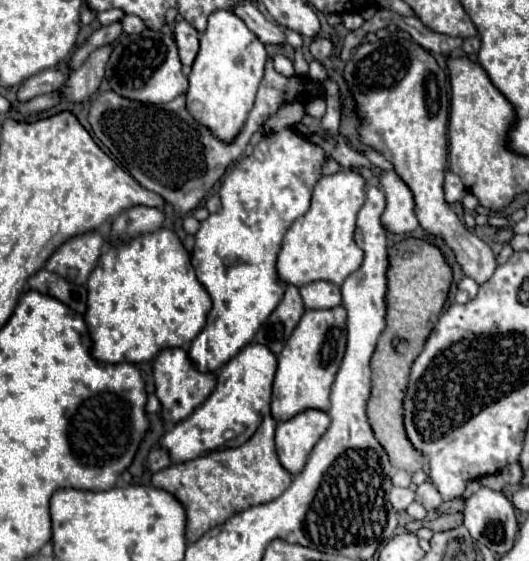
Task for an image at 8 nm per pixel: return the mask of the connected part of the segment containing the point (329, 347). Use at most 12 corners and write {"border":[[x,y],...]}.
{"border":[[346,308],[306,310],[278,354],[272,416],[328,410]]}

